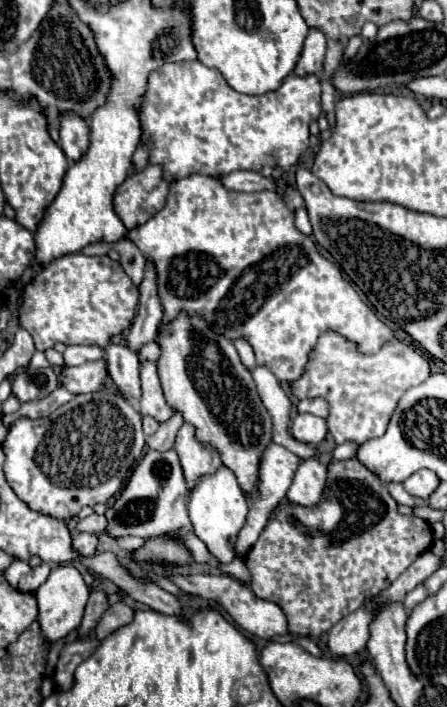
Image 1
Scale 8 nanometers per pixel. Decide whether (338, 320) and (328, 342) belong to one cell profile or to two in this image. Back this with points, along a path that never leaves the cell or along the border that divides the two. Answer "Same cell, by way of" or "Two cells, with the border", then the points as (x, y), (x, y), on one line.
Two cells, with the border (310, 350), (312, 350), (313, 345), (316, 345), (320, 334), (328, 330), (335, 330), (342, 334), (342, 336), (346, 336), (348, 340), (351, 340)

